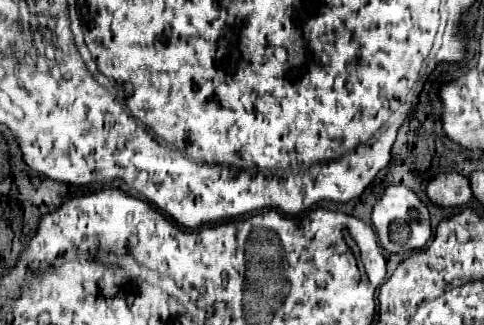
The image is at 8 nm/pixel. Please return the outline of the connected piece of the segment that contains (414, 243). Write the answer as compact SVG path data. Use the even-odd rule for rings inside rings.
M392 185L388 187L382 197L378 199L378 203L372 209L372 227L378 233L378 239L382 243L382 247L390 253L406 253L406 251L420 251L430 235L430 215L428 215L428 207L418 199L418 195L414 191L410 191L404 185Z

